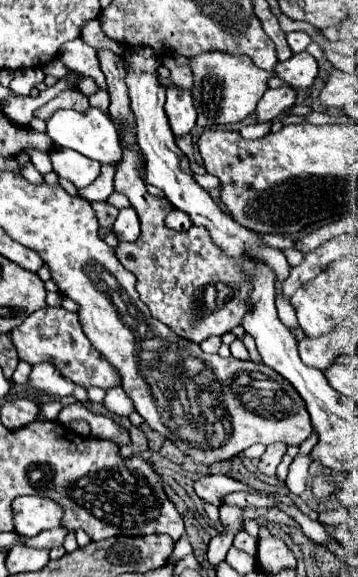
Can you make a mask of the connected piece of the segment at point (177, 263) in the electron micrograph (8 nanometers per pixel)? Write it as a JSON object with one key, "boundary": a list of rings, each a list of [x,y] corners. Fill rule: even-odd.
{"boundary":[[[109,113],[107,117],[117,125],[123,149],[123,161],[117,167],[113,185],[117,193],[123,193],[131,201],[141,219],[139,239],[133,243],[119,243],[115,255],[123,263],[123,267],[137,277],[137,291],[141,295],[141,301],[147,303],[155,319],[165,323],[179,337],[185,337],[193,343],[201,343],[211,335],[223,335],[231,331],[241,323],[249,297],[249,285],[245,283],[239,265],[213,245],[209,232],[204,227],[192,226],[189,231],[173,231],[163,225],[163,215],[167,215],[175,207],[167,201],[167,197],[155,197],[147,191],[139,174],[139,168],[144,165],[143,158],[125,143],[125,125],[115,121]],[[209,285],[217,289],[215,309],[203,309],[201,305]]]}

